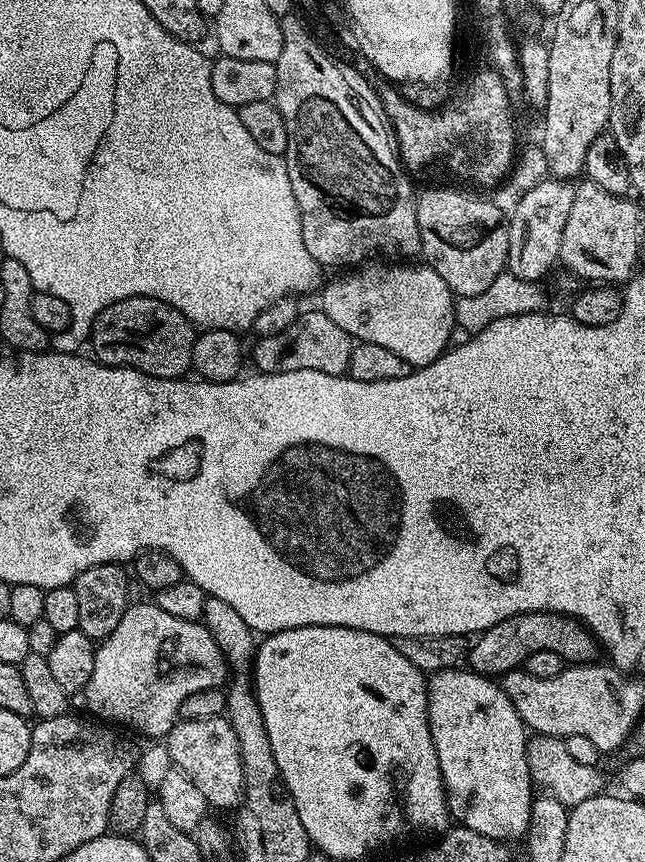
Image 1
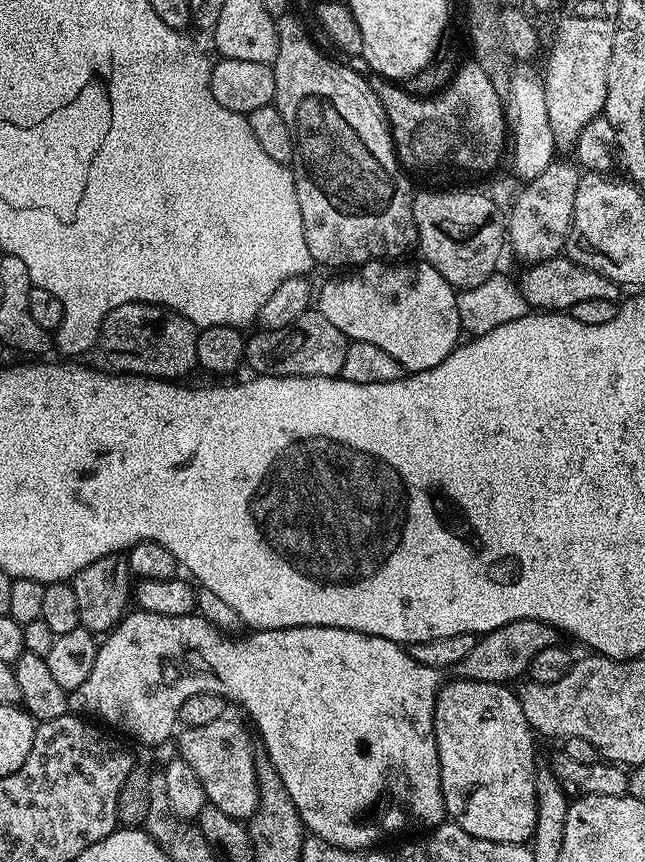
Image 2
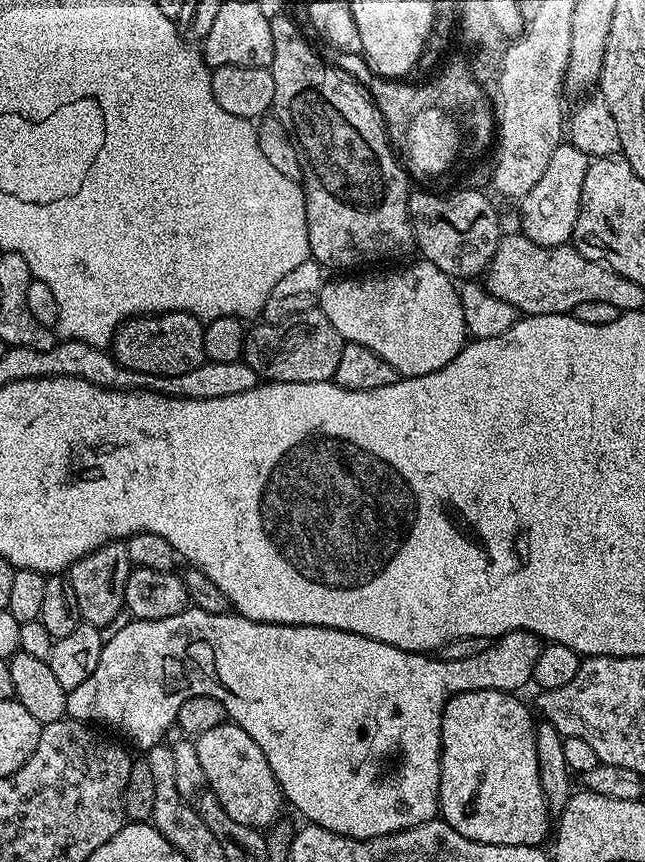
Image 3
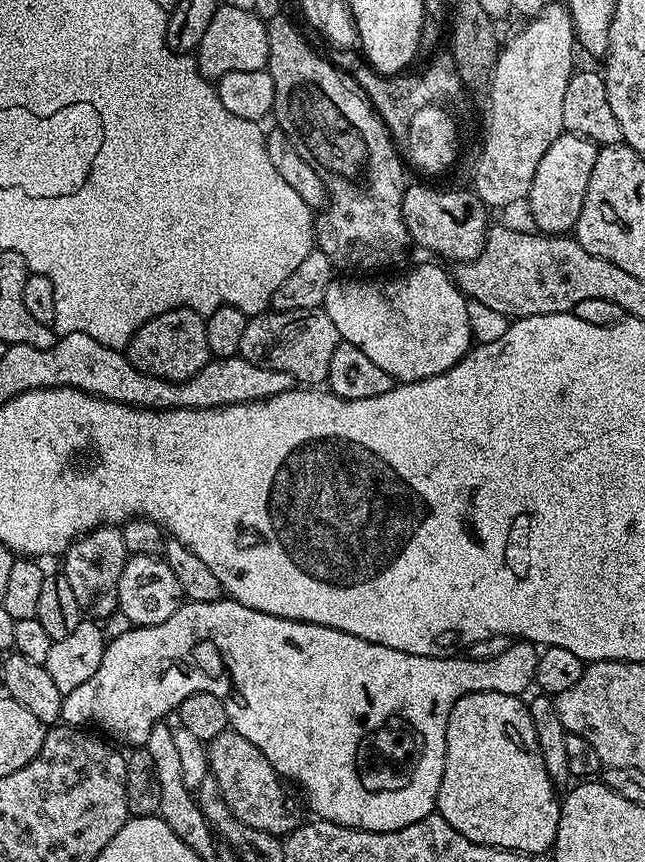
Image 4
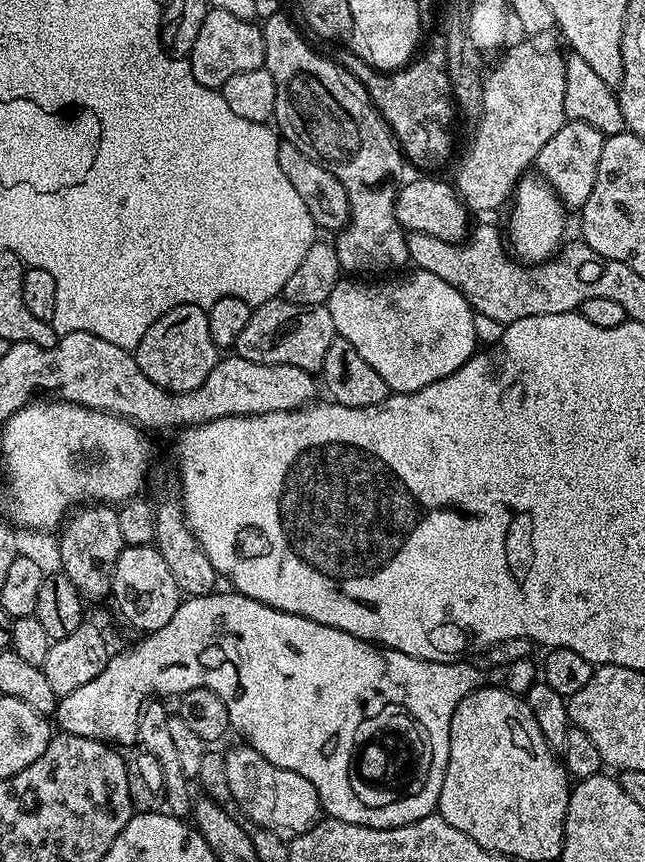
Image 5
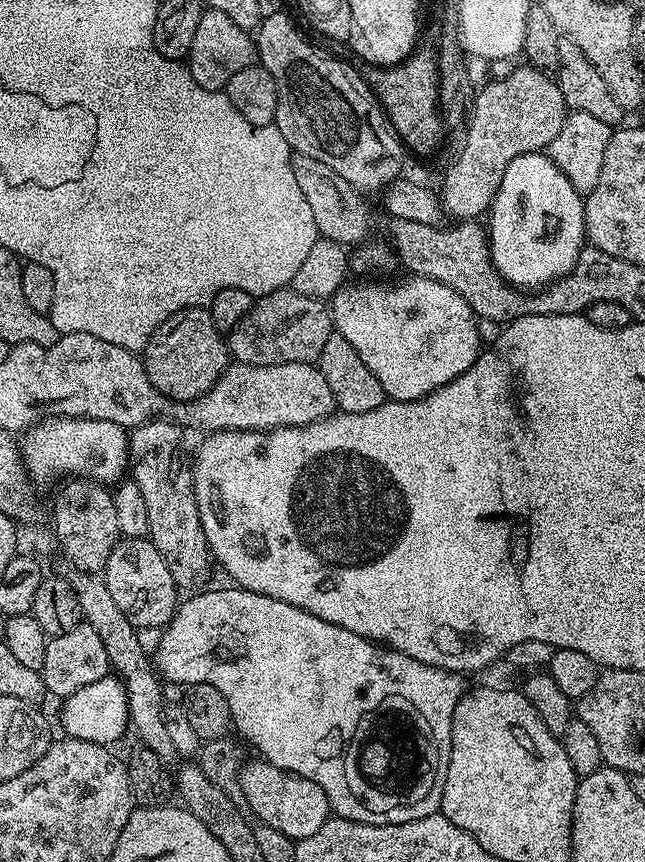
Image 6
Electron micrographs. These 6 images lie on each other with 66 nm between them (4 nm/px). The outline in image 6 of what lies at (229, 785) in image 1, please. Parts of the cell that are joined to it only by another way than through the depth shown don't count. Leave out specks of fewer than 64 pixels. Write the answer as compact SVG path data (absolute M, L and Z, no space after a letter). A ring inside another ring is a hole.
M263 758L255 759L249 759L240 769L240 796L246 808L248 803L247 811L253 817L256 815L259 823L286 834L293 842L310 838L310 834L322 830L322 826L330 819L328 799L322 786L269 764Z

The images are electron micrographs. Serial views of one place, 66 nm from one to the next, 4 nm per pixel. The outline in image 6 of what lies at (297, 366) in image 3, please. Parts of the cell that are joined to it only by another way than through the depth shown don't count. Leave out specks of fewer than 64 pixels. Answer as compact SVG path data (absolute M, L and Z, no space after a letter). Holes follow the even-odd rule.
M289 286L259 297L246 314L246 318L242 318L242 322L238 322L238 326L234 326L234 330L227 333L226 343L231 359L241 364L254 366L274 366L282 362L316 364L322 354L322 346L326 346L326 338L330 338L333 331L334 325L329 305L323 300L298 294Z

